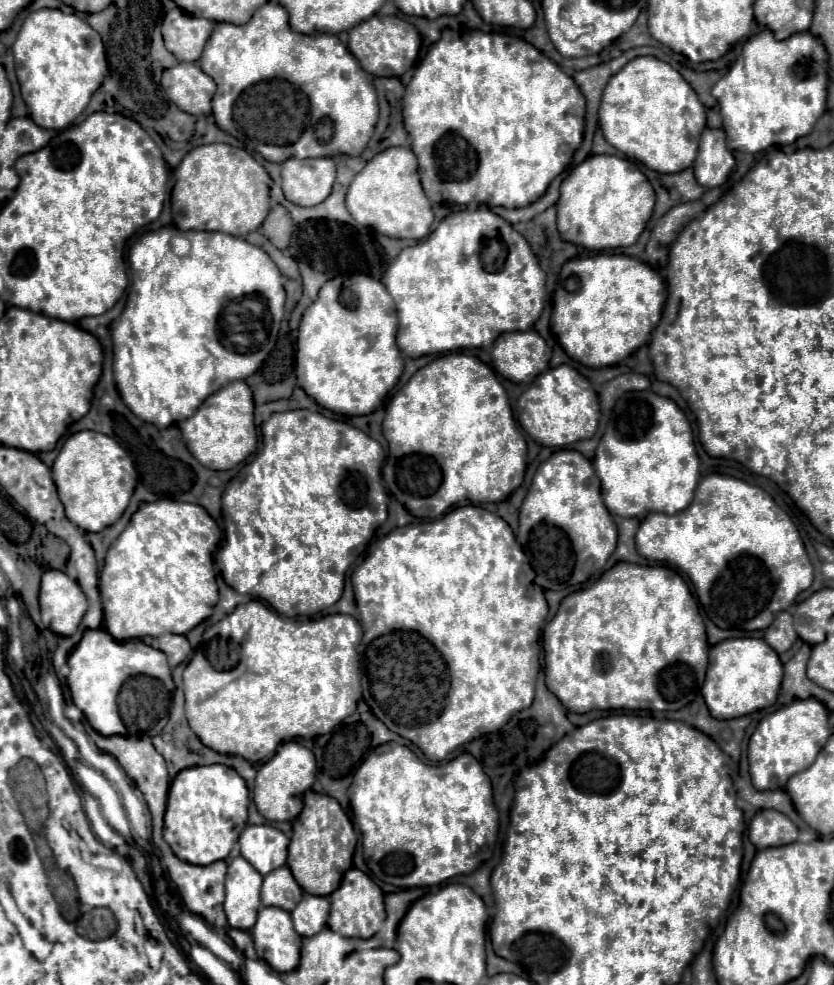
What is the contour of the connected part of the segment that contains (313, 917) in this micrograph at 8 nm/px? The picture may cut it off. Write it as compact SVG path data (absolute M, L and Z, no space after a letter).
M304 893L304 899L290 913L296 933L302 937L312 937L318 931L322 931L328 919L328 911L330 911L330 903L326 897Z

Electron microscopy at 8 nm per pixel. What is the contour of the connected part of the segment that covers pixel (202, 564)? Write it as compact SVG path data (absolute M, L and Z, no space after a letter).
M172 499L142 503L140 509L132 515L128 527L108 549L104 569L99 576L103 619L108 633L118 641L146 635L160 637L168 633L186 635L206 617L210 617L212 607L218 603L214 553L222 538L220 527L200 505L180 503Z

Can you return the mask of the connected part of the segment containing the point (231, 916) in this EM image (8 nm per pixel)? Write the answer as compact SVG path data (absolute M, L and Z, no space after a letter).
M236 857L228 863L225 880L224 911L230 927L250 931L262 907L260 887L262 875L244 859Z

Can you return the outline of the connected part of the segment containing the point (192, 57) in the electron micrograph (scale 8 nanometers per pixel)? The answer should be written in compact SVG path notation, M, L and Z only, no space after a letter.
M180 7L168 11L162 23L164 45L178 61L198 61L210 33L212 21L192 17Z

